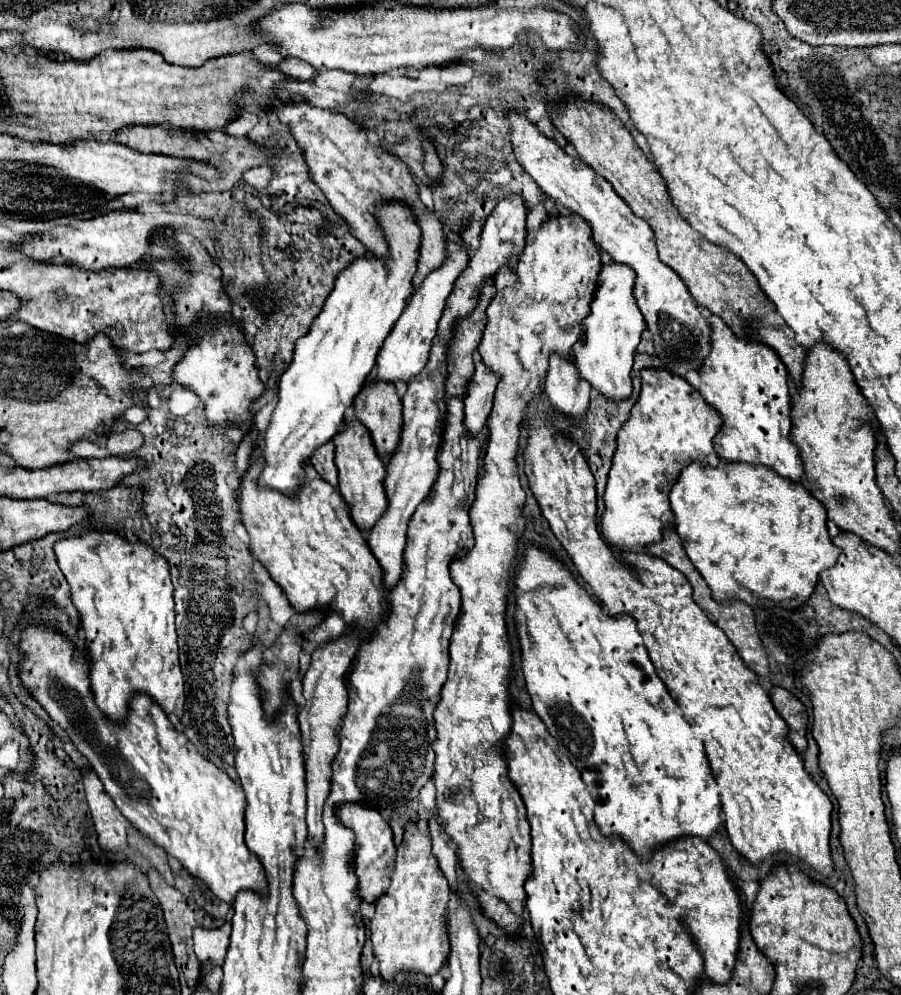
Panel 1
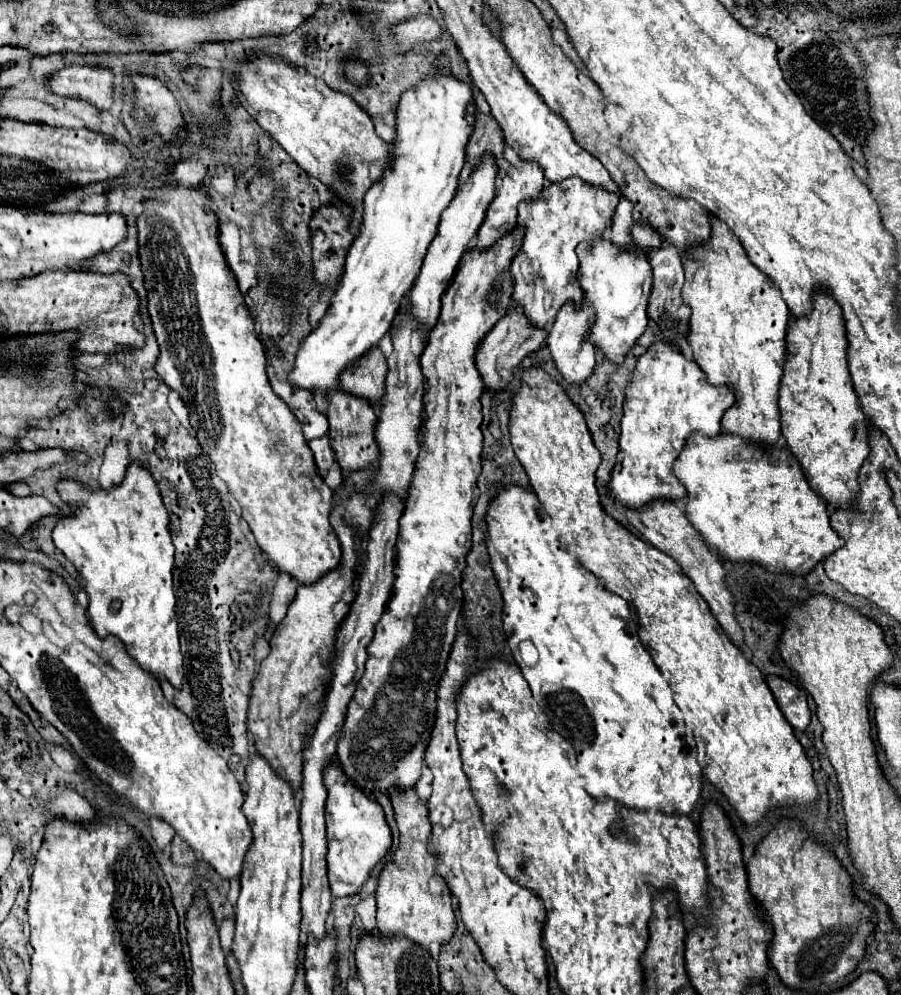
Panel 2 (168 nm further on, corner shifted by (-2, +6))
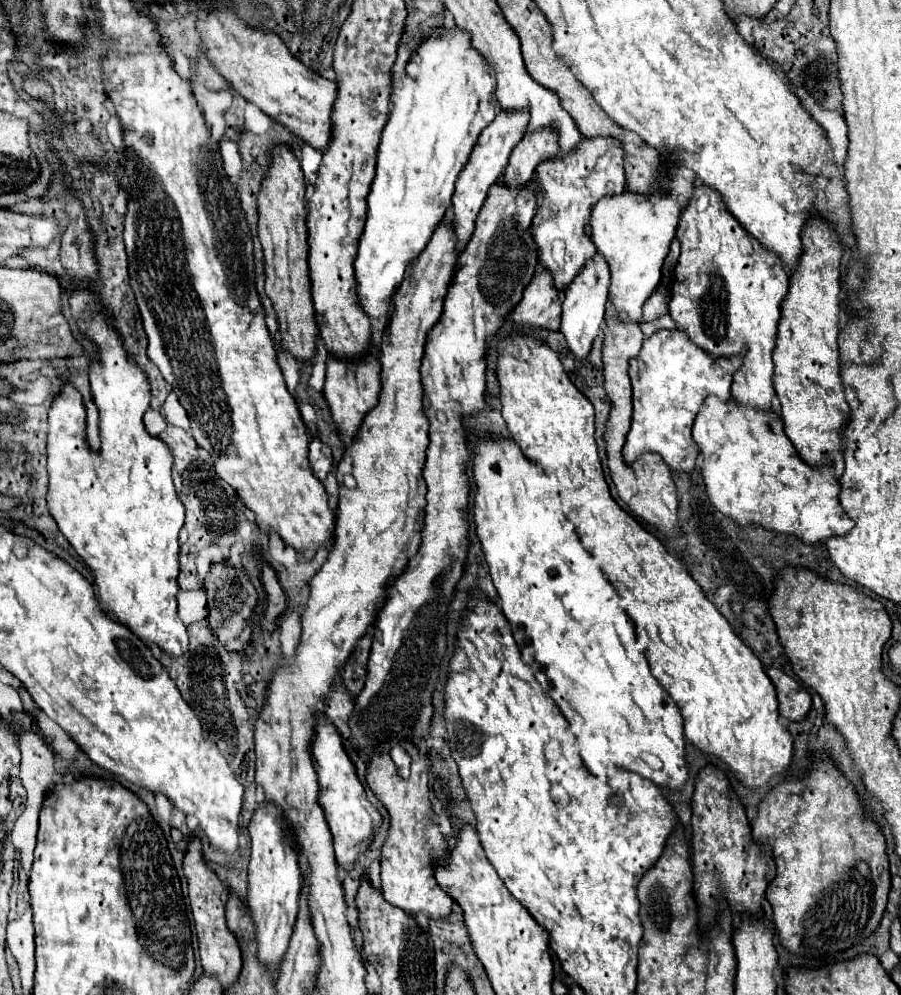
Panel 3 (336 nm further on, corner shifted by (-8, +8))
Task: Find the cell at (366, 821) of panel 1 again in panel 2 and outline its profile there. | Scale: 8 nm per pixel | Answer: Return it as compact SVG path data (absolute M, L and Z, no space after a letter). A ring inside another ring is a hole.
M339 761L327 769L327 865L329 865L329 883L335 897L357 895L365 881L369 879L375 865L389 853L393 837L391 829L385 821L385 813L377 801L371 801L361 789L355 789L351 781L347 781L345 773L339 769Z

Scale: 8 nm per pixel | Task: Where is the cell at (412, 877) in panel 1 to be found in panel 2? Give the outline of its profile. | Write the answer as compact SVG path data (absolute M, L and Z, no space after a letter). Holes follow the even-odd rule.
M393 789L389 793L395 819L399 827L399 849L393 853L391 863L381 871L375 889L377 899L377 927L383 937L407 937L425 949L431 943L447 943L455 929L455 913L451 905L451 891L447 881L437 873L437 855L429 851L431 821L429 811L417 797L415 789Z

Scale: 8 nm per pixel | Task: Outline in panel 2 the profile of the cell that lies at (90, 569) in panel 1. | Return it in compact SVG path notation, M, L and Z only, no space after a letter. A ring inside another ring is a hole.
M131 465L127 469L127 475L123 479L123 483L119 487L113 487L109 491L103 491L103 489L95 489L95 491L87 491L83 489L77 481L59 481L59 495L63 497L63 501L69 501L73 507L75 507L75 515L71 517L61 517L59 523L55 525L53 529L53 543L55 547L75 565L75 567L81 567L79 573L81 577L85 579L85 591L89 595L89 607L87 607L87 615L89 615L89 621L91 621L91 627L95 629L95 633L105 639L107 635L115 635L123 641L127 653L141 665L141 669L145 669L147 673L151 673L155 679L165 679L169 681L175 689L181 689L183 685L183 679L185 670L183 666L184 657L181 655L181 649L179 649L179 629L177 629L177 615L175 615L175 591L173 591L173 545L171 545L171 533L169 533L169 515L167 515L167 509L161 501L161 495L159 495L159 489L151 477L151 473L147 473L147 469L139 469L139 465Z

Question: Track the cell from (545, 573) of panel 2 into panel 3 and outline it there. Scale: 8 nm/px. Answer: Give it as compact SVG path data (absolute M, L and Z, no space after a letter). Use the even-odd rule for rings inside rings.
M499 435L475 439L473 479L475 531L499 595L501 611L511 623L523 661L567 719L587 769L595 777L605 779L613 767L619 767L657 785L681 789L687 779L681 713L657 679L653 679L643 651L637 649L635 627L619 605L619 595L583 549L573 523L561 513L557 479L547 477L535 461L531 463L511 437Z

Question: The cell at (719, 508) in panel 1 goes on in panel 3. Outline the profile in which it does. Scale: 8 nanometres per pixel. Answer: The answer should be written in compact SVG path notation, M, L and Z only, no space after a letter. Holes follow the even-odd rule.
M707 397L693 425L693 439L701 449L701 475L705 479L707 495L713 507L739 523L739 527L761 525L777 533L797 535L805 543L817 543L833 535L845 535L853 527L853 521L845 515L839 503L841 485L835 477L835 467L829 463L811 467L805 463L785 435L783 421L777 413L753 409L737 403L735 399L721 401L719 397Z

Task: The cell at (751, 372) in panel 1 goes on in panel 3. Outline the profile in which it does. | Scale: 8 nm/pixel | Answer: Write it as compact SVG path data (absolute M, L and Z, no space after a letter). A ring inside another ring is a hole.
M697 185L693 197L685 211L681 213L679 227L677 227L677 241L681 243L681 255L673 271L673 279L669 283L671 301L669 301L669 315L677 323L677 329L685 331L693 343L703 347L711 355L727 357L727 355L741 355L743 363L733 375L731 395L739 403L771 409L773 391L773 361L771 353L775 347L777 323L781 313L781 299L785 297L789 275L781 259L765 249L751 233L743 229L743 225L729 215L721 195L711 187Z

